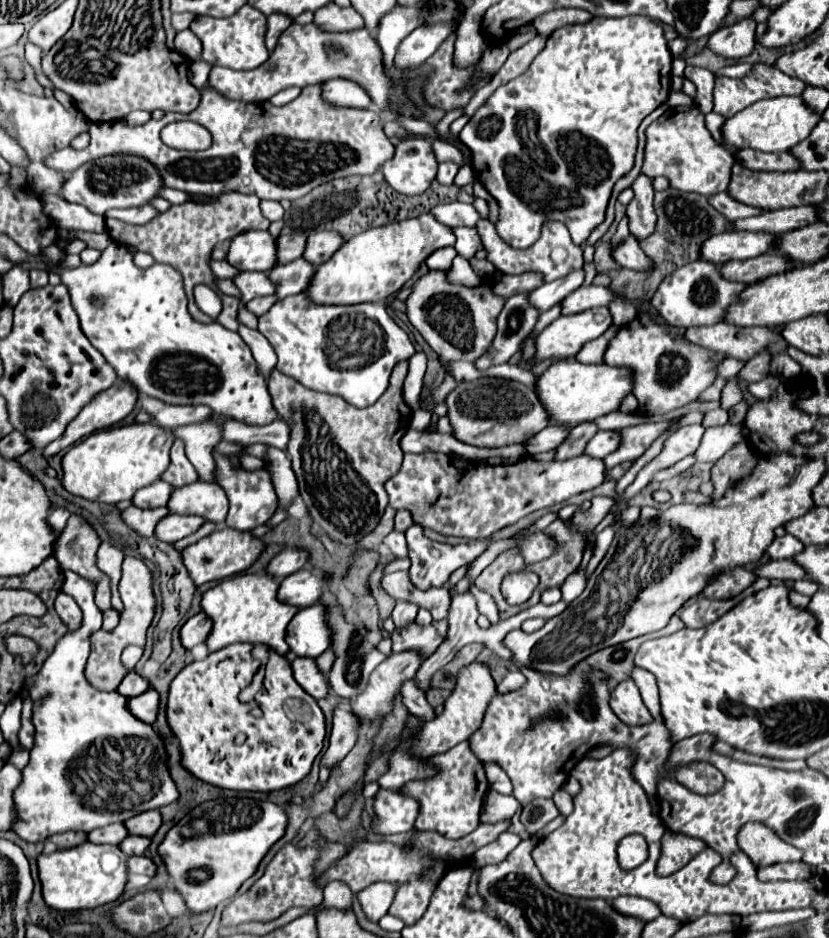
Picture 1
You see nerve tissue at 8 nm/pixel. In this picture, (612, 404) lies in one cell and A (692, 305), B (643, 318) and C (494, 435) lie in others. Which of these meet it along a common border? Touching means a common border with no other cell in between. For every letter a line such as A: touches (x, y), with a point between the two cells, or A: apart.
A: apart
B: touches (624, 366)
C: touches (544, 406)

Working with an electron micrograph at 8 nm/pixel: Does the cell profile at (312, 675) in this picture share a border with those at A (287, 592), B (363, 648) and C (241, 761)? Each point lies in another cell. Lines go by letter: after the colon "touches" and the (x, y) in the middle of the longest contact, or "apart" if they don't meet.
A: apart
B: touches (329, 684)
C: touches (303, 688)

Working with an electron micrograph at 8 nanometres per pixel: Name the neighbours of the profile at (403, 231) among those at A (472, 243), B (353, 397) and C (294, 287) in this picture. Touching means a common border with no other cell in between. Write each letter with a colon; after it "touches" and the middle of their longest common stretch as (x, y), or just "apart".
A: touches (454, 236)
B: touches (340, 304)
C: touches (312, 279)

